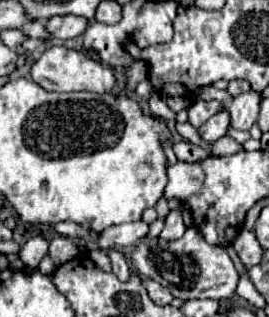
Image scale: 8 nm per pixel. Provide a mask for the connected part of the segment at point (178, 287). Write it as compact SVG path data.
M195 226L187 228L187 232L179 240L171 240L171 242L143 236L131 252L131 262L139 270L139 274L149 276L151 280L167 286L175 298L185 298L185 300L233 298L239 282L239 274L233 266L233 260L227 254L227 248L207 244L201 230Z

